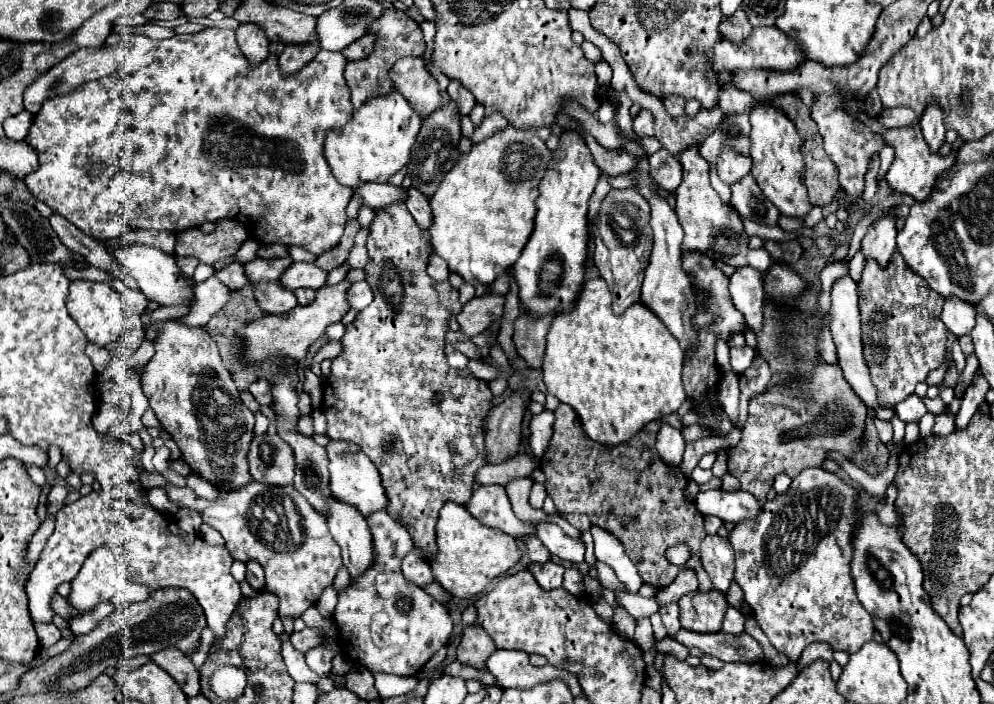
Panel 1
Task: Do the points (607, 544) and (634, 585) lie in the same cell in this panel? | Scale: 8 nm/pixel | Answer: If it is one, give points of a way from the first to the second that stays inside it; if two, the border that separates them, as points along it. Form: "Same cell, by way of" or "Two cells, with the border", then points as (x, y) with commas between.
Same cell, by way of (618, 565)

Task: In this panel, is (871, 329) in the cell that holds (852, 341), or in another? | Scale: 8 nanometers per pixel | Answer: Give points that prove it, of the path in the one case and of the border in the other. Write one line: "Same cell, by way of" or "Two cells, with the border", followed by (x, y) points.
Two cells, with the border (857, 283), (863, 353), (869, 368), (872, 384), (877, 390), (877, 401), (883, 407), (895, 408)

